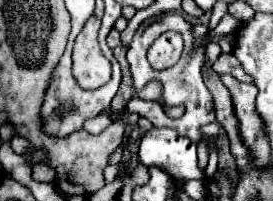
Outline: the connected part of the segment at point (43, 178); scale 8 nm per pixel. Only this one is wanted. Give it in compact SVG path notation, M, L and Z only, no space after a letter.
M44 163L33 164L32 178L38 182L52 183L52 168Z

